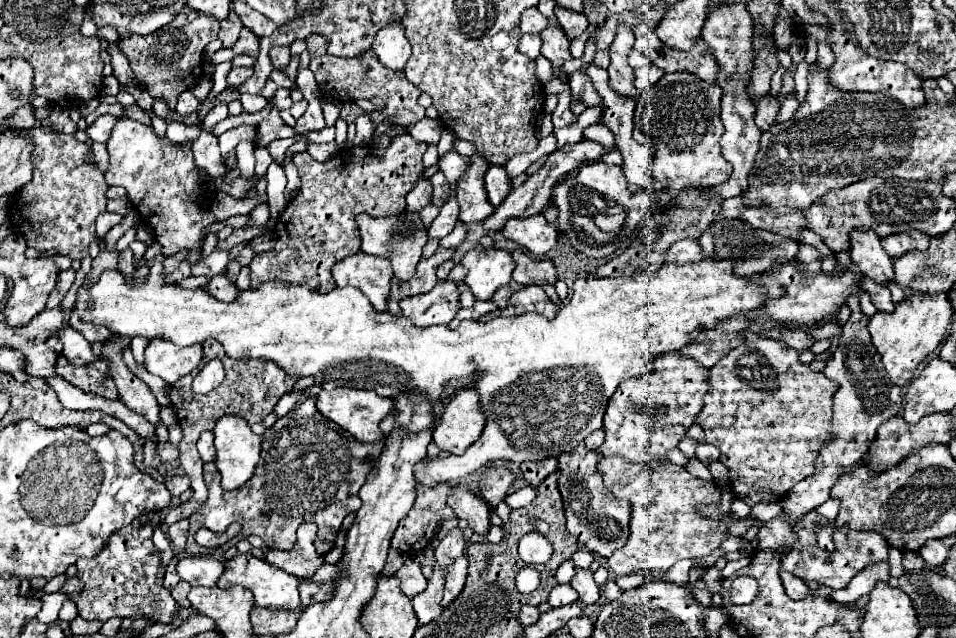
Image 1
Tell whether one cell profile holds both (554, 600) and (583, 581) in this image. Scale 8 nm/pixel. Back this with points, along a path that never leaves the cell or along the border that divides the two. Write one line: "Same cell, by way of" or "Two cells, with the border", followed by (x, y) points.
Two cells, with the border (570, 583), (571, 587), (573, 587), (573, 589), (575, 589), (575, 591), (577, 591), (577, 593), (579, 594), (578, 602)

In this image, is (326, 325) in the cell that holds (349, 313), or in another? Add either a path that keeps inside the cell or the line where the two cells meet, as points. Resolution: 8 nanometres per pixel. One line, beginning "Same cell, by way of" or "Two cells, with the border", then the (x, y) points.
Same cell, by way of (337, 317)

